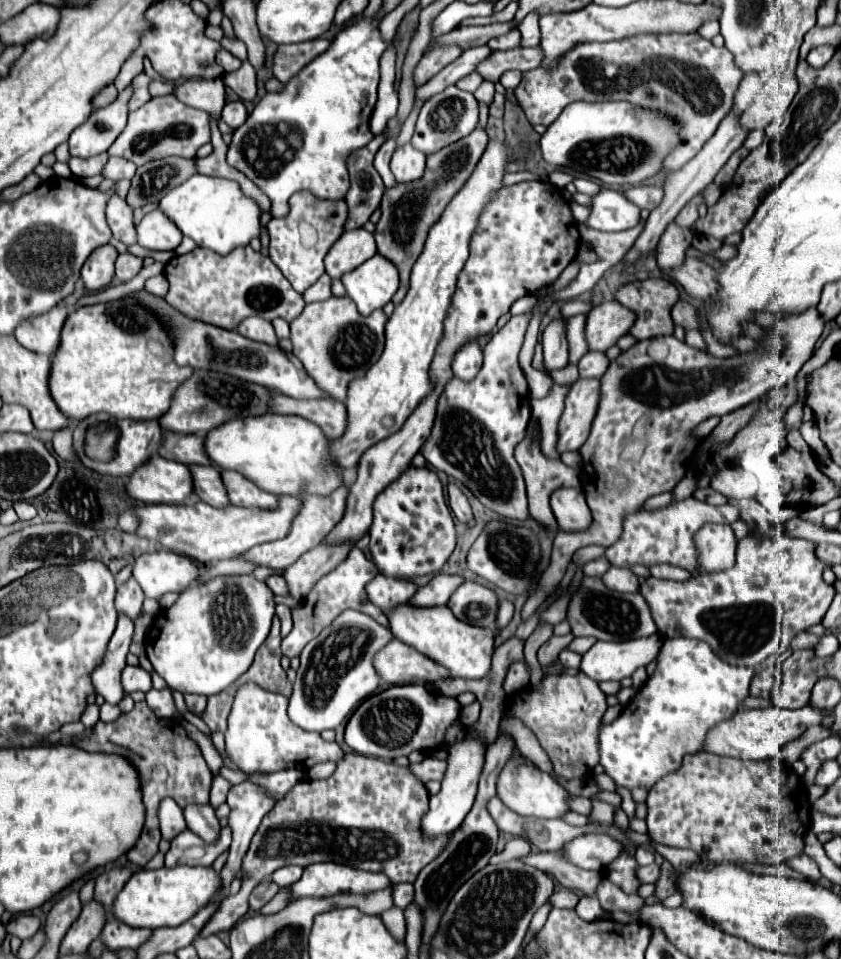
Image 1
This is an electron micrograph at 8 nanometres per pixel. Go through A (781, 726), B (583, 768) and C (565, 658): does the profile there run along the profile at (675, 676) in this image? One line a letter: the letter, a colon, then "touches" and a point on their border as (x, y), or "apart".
A: touches (716, 724)
B: touches (598, 743)
C: apart

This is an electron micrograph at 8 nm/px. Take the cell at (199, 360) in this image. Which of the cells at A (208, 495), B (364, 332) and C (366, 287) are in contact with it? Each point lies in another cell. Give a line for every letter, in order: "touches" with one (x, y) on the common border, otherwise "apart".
A: apart
B: touches (309, 375)
C: apart

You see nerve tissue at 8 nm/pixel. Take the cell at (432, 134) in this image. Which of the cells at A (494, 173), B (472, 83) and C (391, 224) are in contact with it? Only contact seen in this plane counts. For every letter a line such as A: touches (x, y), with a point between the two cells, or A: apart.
A: apart
B: touches (463, 90)
C: touches (454, 142)

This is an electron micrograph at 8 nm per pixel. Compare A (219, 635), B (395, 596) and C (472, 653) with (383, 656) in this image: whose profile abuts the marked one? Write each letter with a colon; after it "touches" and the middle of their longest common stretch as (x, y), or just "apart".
A: apart
B: apart
C: touches (424, 654)

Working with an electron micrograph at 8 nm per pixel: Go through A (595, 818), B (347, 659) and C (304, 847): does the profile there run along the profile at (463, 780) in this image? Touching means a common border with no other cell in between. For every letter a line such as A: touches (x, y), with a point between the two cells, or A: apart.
A: apart
B: apart
C: touches (421, 821)

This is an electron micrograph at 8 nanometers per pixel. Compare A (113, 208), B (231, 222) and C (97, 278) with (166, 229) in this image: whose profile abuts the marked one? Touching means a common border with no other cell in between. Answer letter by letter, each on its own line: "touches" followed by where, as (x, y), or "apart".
A: touches (136, 233)
B: touches (170, 219)
C: apart

